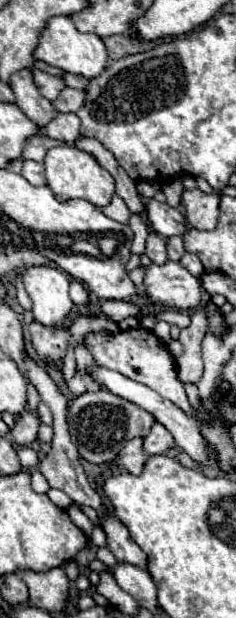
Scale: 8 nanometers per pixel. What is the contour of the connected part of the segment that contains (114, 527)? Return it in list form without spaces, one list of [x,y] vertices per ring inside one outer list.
[[[102,515],[102,527],[108,535],[108,549],[116,555],[118,561],[136,565],[140,569],[148,567],[148,555],[134,543],[128,529],[118,521],[118,517]]]

